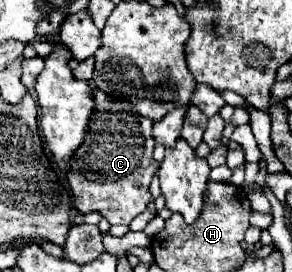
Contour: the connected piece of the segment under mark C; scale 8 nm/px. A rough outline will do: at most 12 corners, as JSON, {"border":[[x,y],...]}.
{"border":[[93,88],[67,180],[79,212],[129,224],[159,168],[153,122]]}

